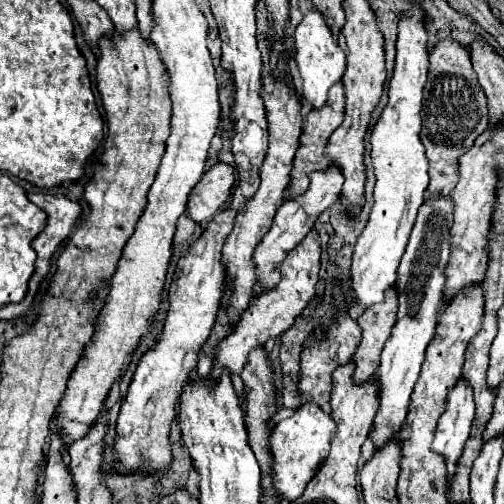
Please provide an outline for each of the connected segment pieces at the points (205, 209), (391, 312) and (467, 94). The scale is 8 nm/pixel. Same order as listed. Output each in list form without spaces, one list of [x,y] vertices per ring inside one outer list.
[[[220,161],[208,169],[188,197],[188,217],[196,223],[212,219],[230,199],[234,181],[234,167],[228,163]]]
[[[388,289],[388,297],[380,305],[372,305],[358,317],[358,325],[362,327],[362,343],[354,353],[356,371],[354,381],[362,383],[372,377],[372,373],[380,365],[382,347],[390,335],[390,329],[396,321],[396,289]]]
[[[440,41],[430,53],[430,73],[422,103],[422,141],[430,163],[428,195],[450,195],[458,181],[458,159],[472,147],[474,139],[488,129],[488,103],[470,63],[468,49],[456,41]]]

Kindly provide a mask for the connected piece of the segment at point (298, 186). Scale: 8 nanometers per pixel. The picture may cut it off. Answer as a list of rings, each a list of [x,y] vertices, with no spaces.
[[[338,81],[336,85],[332,85],[330,93],[328,93],[328,101],[324,103],[322,109],[312,109],[306,117],[306,125],[304,125],[304,131],[302,131],[302,137],[300,137],[300,149],[296,153],[296,159],[294,159],[294,169],[292,169],[292,181],[290,181],[290,191],[292,191],[292,197],[294,195],[300,195],[304,193],[304,189],[308,189],[310,185],[310,173],[312,171],[322,171],[328,167],[328,157],[324,157],[324,147],[328,143],[328,137],[332,135],[332,131],[340,125],[344,117],[344,85],[342,81]]]

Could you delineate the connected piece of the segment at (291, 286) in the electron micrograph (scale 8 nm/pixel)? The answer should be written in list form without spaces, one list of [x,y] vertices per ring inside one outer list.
[[[312,229],[304,237],[304,241],[300,241],[300,245],[296,245],[296,249],[292,249],[292,253],[288,253],[288,257],[280,263],[280,283],[276,285],[276,289],[268,289],[268,293],[260,293],[260,297],[256,297],[250,303],[250,307],[242,313],[242,319],[236,325],[234,333],[220,343],[220,353],[214,359],[212,377],[216,377],[216,369],[228,369],[230,373],[240,375],[242,367],[246,365],[248,353],[254,347],[288,331],[294,319],[304,311],[304,307],[314,297],[318,271],[320,271],[320,237],[318,231]]]

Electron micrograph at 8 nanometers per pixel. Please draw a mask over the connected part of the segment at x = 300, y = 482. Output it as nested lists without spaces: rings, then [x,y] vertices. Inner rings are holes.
[[[316,403],[300,405],[292,417],[280,421],[272,429],[270,441],[270,451],[274,455],[272,471],[276,473],[276,489],[280,493],[280,499],[292,501],[304,493],[308,481],[316,475],[316,469],[324,463],[324,457],[328,457],[332,433],[336,433],[336,423],[332,421],[332,415],[320,409]]]

